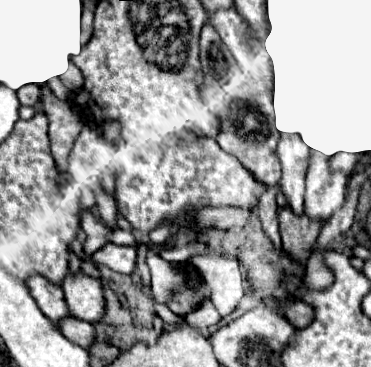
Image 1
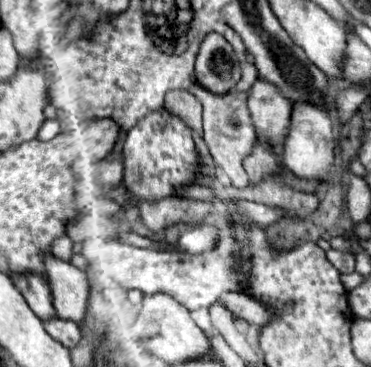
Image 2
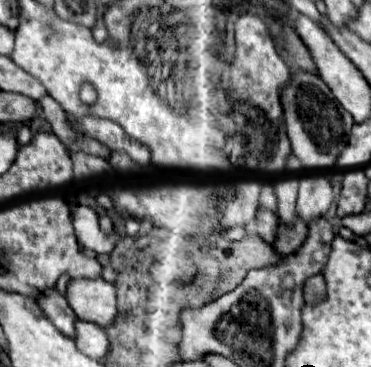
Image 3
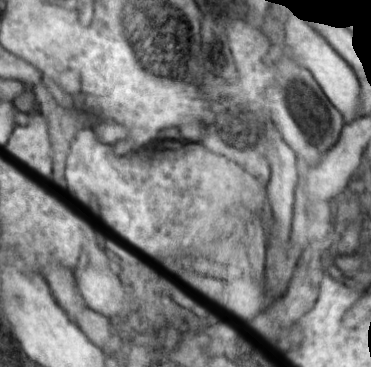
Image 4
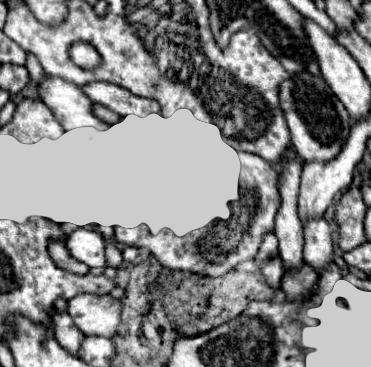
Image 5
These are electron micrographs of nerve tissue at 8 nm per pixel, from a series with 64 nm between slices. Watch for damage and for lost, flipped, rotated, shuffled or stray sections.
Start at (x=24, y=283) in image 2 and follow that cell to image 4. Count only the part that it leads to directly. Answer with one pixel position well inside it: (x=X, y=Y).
(x=64, y=285)

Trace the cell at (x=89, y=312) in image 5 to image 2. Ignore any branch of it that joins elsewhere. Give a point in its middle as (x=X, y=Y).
(x=69, y=288)

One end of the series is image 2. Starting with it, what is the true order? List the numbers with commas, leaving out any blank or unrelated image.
2, 1, 4, 3, 5

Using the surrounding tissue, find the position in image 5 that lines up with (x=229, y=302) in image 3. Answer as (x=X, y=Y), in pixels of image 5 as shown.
(x=222, y=332)

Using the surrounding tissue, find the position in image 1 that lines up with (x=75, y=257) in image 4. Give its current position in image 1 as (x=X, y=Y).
(x=64, y=275)

